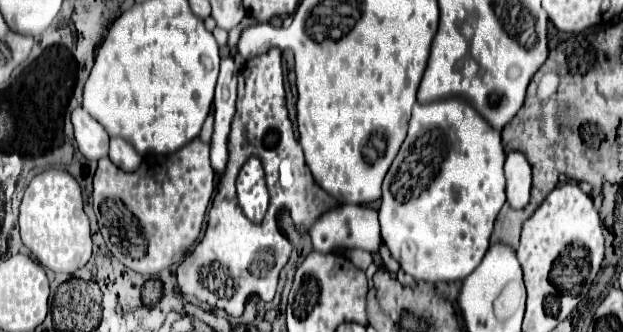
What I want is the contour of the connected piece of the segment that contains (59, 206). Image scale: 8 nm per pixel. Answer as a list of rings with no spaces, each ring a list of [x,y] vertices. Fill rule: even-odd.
[[[46,169],[30,181],[20,203],[18,225],[24,245],[32,251],[38,263],[50,271],[74,273],[76,269],[84,267],[92,255],[90,225],[86,213],[82,211],[80,185],[70,173],[62,169]]]

